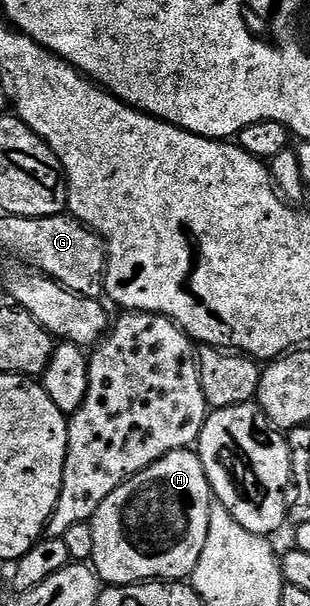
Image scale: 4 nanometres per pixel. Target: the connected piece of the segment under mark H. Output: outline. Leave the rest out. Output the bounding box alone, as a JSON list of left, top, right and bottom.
[90,449,213,586]

